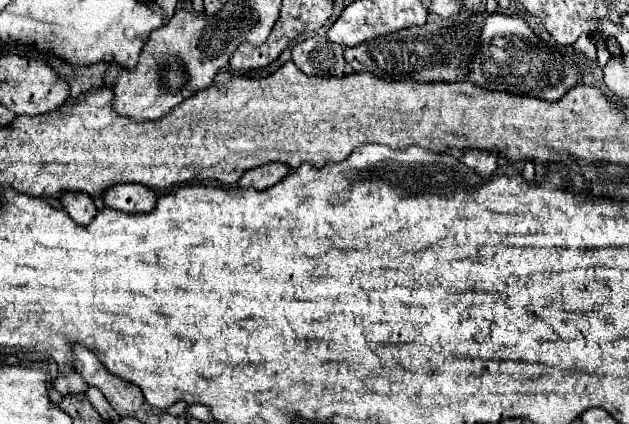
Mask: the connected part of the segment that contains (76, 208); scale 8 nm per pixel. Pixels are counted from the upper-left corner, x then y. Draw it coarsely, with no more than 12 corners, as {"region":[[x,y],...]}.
{"region":[[63,194],[61,204],[81,226],[97,214],[89,194]]}

